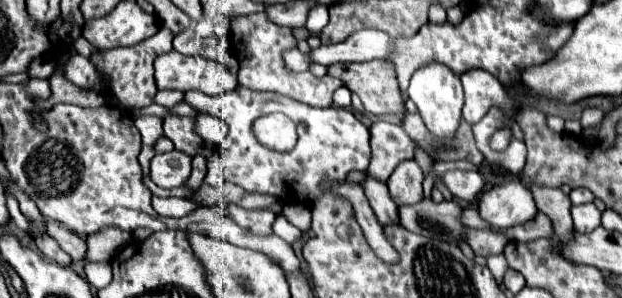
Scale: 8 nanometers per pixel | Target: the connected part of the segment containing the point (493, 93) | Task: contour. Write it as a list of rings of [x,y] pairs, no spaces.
[[[471,69],[469,73],[463,73],[461,83],[465,91],[463,119],[469,125],[475,125],[477,121],[481,121],[491,107],[499,107],[503,111],[509,111],[513,107],[511,97],[497,81],[497,77],[493,77],[491,73],[485,73],[483,69]]]

